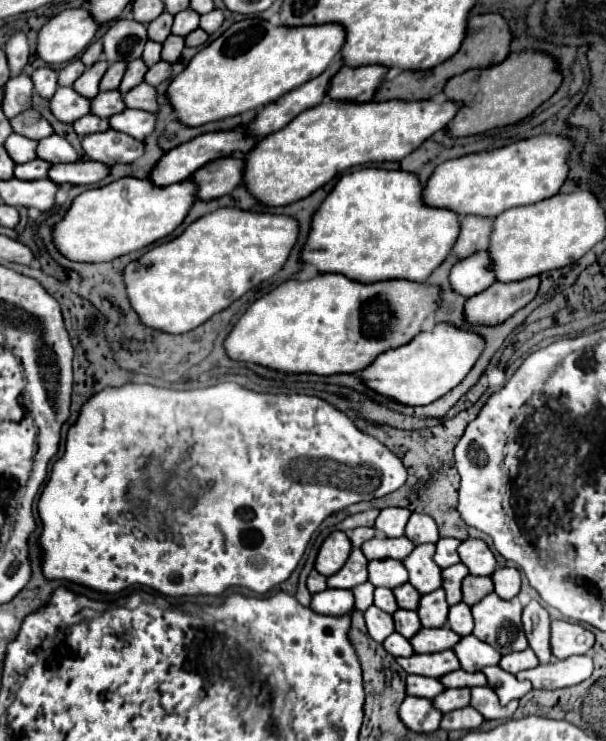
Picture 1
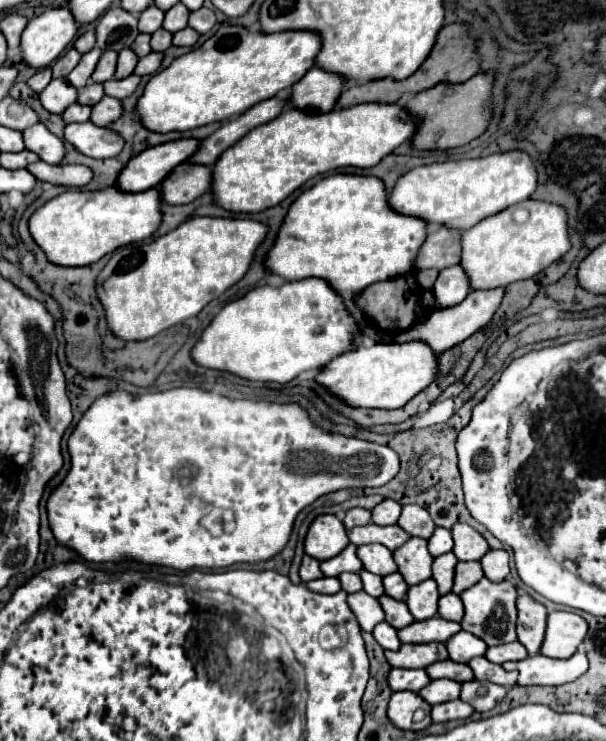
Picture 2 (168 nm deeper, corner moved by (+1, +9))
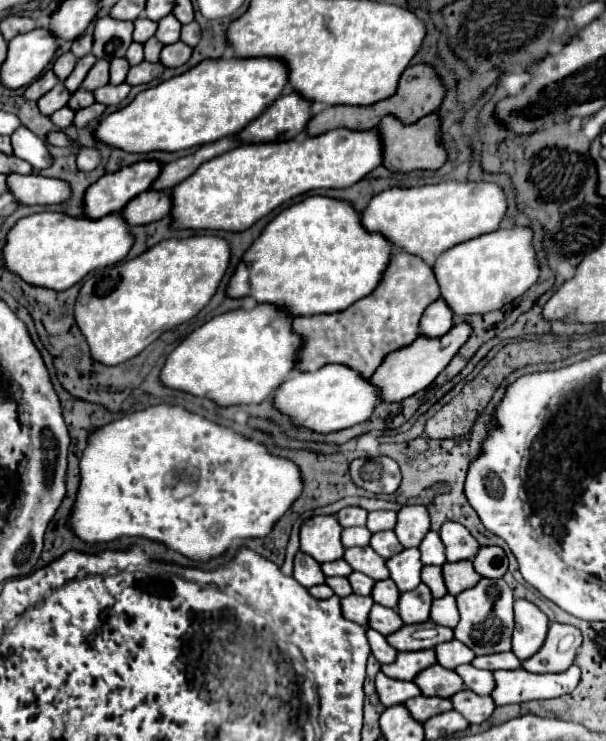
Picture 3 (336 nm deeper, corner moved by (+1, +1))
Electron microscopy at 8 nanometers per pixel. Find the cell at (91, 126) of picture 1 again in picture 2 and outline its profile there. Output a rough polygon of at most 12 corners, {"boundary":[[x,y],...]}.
{"boundary":[[71,104],[63,112],[63,120],[89,122],[91,108]]}

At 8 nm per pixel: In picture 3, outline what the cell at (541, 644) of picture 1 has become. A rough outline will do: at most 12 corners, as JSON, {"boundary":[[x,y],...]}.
{"boundary":[[515,600],[513,654],[531,658],[545,642],[549,618]]}

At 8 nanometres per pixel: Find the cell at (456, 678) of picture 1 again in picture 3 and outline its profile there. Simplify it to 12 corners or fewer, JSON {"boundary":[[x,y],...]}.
{"boundary":[[439,664],[413,680],[423,696],[451,698],[463,690],[457,672]]}

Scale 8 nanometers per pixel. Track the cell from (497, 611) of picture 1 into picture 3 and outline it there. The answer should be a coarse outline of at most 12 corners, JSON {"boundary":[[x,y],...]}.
{"boundary":[[481,578],[455,596],[455,638],[477,656],[511,650],[513,592]]}

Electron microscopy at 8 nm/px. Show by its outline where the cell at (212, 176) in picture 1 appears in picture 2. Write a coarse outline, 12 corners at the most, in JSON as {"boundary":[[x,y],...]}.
{"boundary":[[183,162],[159,186],[167,204],[189,204],[213,184],[211,166]]}

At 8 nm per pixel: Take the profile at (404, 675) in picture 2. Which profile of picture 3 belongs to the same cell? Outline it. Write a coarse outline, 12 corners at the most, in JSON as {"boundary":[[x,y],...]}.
{"boundary":[[379,672],[375,688],[385,708],[421,694],[415,682]]}

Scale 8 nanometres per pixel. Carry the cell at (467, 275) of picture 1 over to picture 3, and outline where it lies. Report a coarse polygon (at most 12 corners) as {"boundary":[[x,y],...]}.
{"boundary":[[439,298],[423,312],[419,334],[445,336],[453,312]]}

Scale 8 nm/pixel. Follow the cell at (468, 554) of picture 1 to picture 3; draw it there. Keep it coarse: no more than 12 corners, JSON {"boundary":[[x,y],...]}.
{"boundary":[[457,522],[439,530],[447,562],[473,560],[479,544]]}

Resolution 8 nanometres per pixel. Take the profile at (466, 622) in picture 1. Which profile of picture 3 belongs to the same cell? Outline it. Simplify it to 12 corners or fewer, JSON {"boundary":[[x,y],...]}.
{"boundary":[[445,594],[431,604],[431,620],[455,628],[459,612],[455,598]]}

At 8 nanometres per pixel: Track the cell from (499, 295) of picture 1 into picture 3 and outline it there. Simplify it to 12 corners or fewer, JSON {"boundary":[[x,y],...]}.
{"boundary":[[471,326],[419,336],[371,376],[381,402],[425,390],[465,344]]}

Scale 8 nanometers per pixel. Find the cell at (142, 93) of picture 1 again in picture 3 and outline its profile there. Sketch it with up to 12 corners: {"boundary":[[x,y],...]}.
{"boundary":[[127,82],[93,90],[97,102],[121,104],[131,86]]}

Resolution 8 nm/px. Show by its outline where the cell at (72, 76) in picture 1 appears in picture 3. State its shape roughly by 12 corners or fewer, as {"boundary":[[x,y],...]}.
{"boundary":[[65,52],[55,60],[53,72],[63,82],[75,68],[77,58]]}

